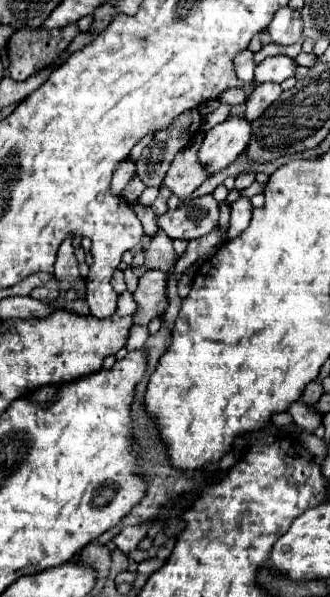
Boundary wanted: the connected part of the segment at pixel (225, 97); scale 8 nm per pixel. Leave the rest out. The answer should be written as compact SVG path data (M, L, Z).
M235 87L235 89L227 89L221 93L219 97L221 103L229 103L229 105L239 105L239 103L245 103L247 101L247 95L243 93L243 89Z

